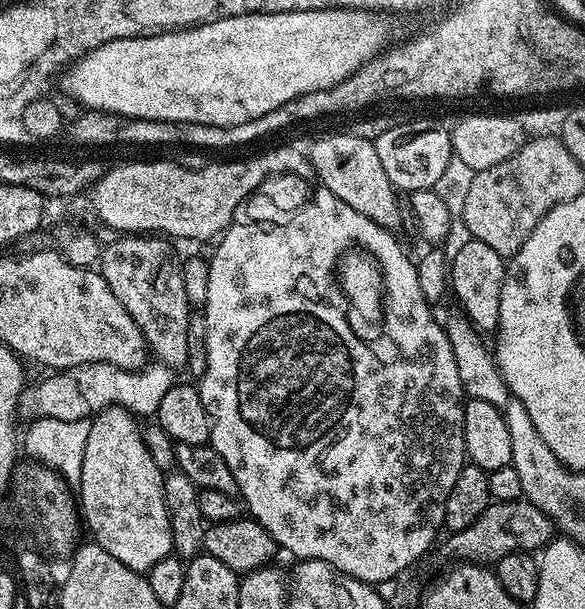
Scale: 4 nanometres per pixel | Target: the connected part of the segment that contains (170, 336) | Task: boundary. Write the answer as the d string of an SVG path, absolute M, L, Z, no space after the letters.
M120 235L115 239L100 250L99 273L110 283L110 291L118 295L118 303L138 323L155 360L173 371L183 370L188 363L186 331L190 304L183 287L181 262L176 261L163 236Z

